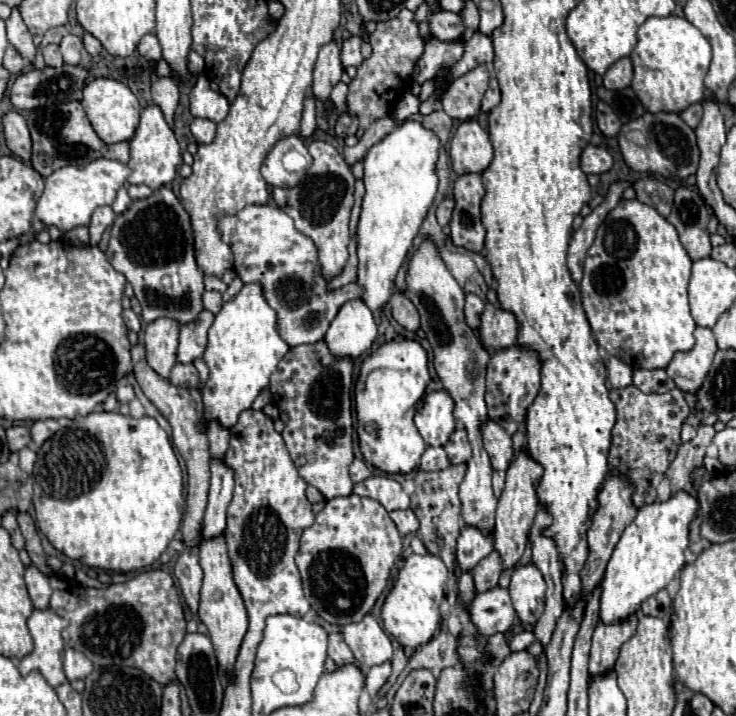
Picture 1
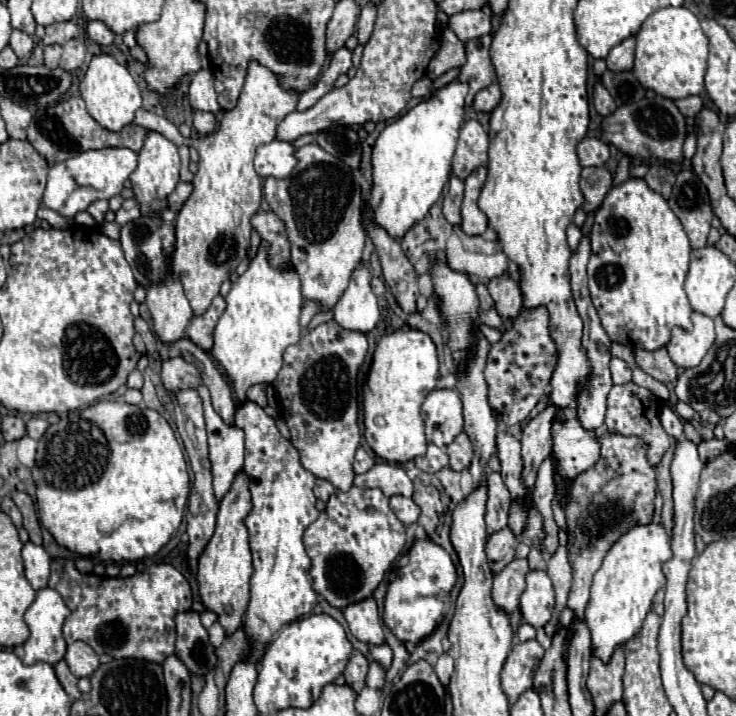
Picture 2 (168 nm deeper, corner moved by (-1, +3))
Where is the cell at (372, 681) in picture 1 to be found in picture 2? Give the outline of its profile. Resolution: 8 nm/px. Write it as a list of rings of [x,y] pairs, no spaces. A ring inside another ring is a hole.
[[[381,645],[381,647],[371,647],[371,657],[375,663],[379,663],[383,669],[391,667],[391,649],[389,645]]]

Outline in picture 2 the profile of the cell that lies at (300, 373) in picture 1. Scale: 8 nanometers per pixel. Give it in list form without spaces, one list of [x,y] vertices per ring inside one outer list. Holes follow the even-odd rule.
[[[335,321],[307,331],[299,343],[287,347],[283,367],[271,383],[281,413],[291,431],[291,445],[299,451],[301,465],[319,479],[331,481],[339,491],[353,485],[353,459],[361,435],[357,427],[357,371],[367,355],[367,337],[345,331]]]

